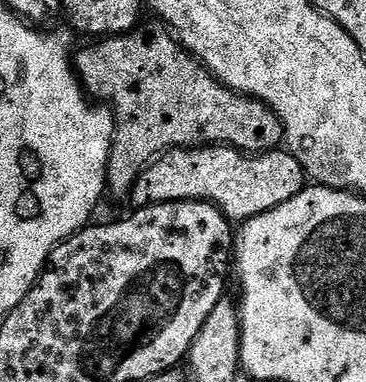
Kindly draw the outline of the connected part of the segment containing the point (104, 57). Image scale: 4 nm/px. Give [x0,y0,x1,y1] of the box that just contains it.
[74,24,284,199]

